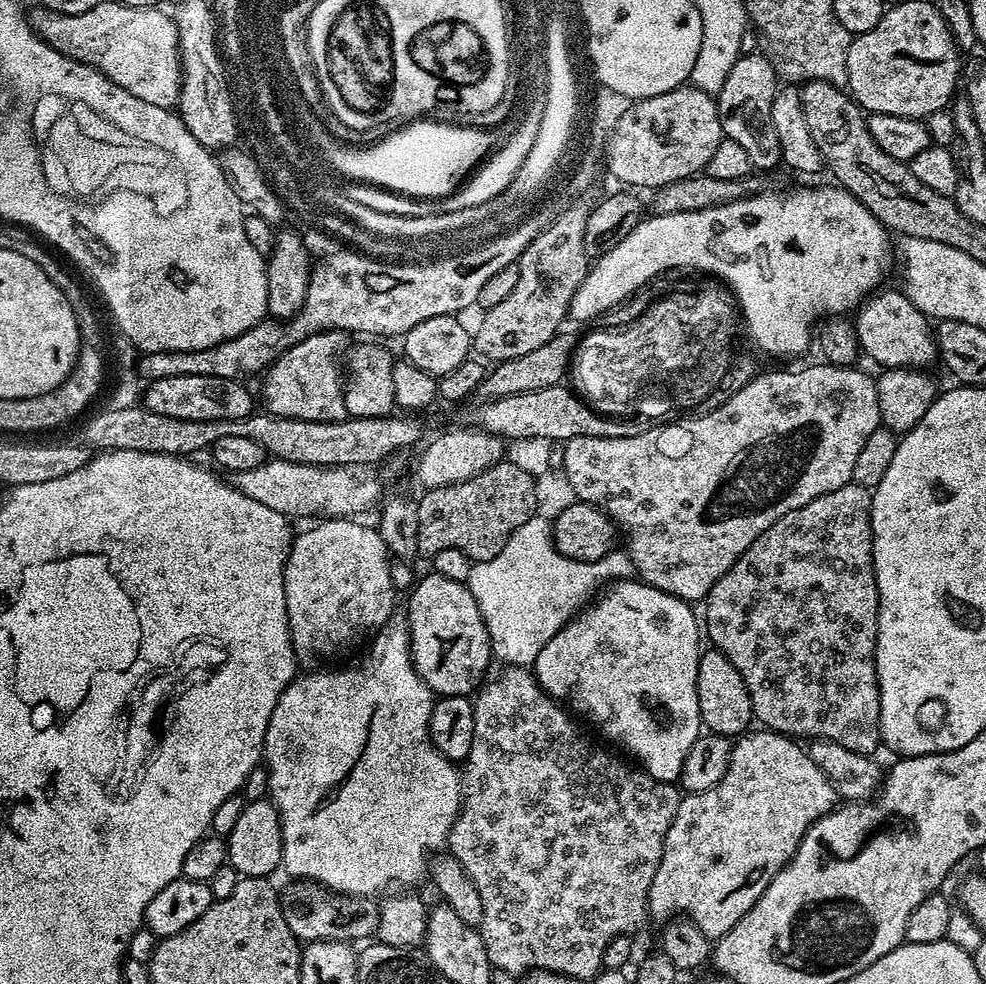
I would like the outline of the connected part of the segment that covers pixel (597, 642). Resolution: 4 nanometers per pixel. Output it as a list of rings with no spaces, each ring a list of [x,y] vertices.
[[[621,578],[609,583],[587,607],[577,612],[564,625],[563,630],[558,634],[554,634],[554,638],[550,638],[550,642],[546,642],[546,646],[542,646],[542,654],[538,654],[534,665],[536,681],[540,683],[540,689],[546,695],[552,697],[553,700],[561,705],[567,706],[577,717],[585,716],[590,723],[597,724],[600,727],[601,734],[609,736],[614,743],[621,744],[637,760],[635,763],[643,771],[654,779],[661,780],[667,784],[679,781],[682,774],[682,762],[686,762],[686,754],[690,754],[690,746],[694,746],[694,742],[702,734],[700,711],[698,710],[698,690],[696,689],[699,660],[702,653],[702,645],[700,646],[702,628],[701,625],[700,628],[696,625],[696,616],[692,613],[692,608],[693,605],[689,601],[678,598],[674,594],[666,594],[654,586],[641,582],[639,579]]]

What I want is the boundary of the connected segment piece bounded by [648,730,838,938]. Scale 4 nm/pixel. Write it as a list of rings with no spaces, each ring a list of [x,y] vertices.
[[[749,730],[732,745],[730,766],[718,782],[705,792],[681,799],[672,819],[658,870],[648,895],[648,915],[668,922],[684,917],[710,938],[725,936],[758,902],[768,884],[788,865],[809,828],[837,807],[836,788],[809,758],[797,741],[781,732]]]

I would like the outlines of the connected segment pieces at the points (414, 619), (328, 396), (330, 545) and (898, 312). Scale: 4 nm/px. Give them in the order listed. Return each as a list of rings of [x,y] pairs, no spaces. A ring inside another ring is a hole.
[[[433,571],[427,575],[415,581],[406,607],[412,665],[433,693],[468,696],[475,693],[489,675],[488,663],[494,660],[492,641],[488,638],[478,602],[474,602],[474,594],[470,594],[467,584],[442,578],[442,574]]]
[[[339,330],[319,332],[285,350],[263,373],[265,409],[274,416],[310,422],[345,419],[342,364],[336,361],[345,351],[344,340],[345,333]]]
[[[328,518],[316,522],[309,532],[295,537],[284,567],[284,593],[288,611],[288,629],[292,631],[292,648],[297,661],[312,660],[315,656],[332,656],[355,636],[375,633],[392,617],[398,592],[390,576],[390,553],[377,529],[356,524],[352,518]]]
[[[877,291],[860,305],[854,316],[856,333],[865,357],[885,368],[927,369],[927,364],[937,363],[936,338],[929,317],[918,311],[903,291]],[[857,315],[857,316],[856,316]],[[929,324],[929,328],[928,328]]]

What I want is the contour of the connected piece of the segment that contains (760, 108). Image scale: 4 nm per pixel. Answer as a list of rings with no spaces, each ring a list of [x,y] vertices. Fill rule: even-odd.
[[[756,51],[739,56],[734,62],[734,67],[730,70],[722,90],[715,93],[714,96],[718,118],[725,137],[738,142],[738,146],[746,149],[752,167],[756,170],[781,167],[782,164],[778,134],[774,134],[772,125],[772,111],[777,91],[776,68],[767,58],[761,56],[759,51]]]

